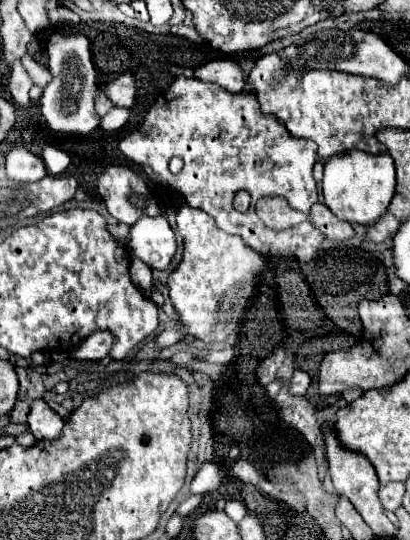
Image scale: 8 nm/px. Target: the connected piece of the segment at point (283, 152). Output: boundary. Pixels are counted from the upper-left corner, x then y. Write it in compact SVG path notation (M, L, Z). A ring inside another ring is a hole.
M177 77L149 107L141 127L119 141L119 149L129 161L141 165L151 180L171 185L191 207L209 213L225 233L239 235L261 255L311 261L325 239L309 219L285 231L273 231L259 221L255 203L275 195L285 197L293 209L309 213L317 201L313 179L317 143L291 137L281 121L261 113L259 101L251 93L225 93L217 85ZM171 157L181 157L185 163L177 175L169 171ZM241 189L251 195L247 213L233 209L235 193Z

